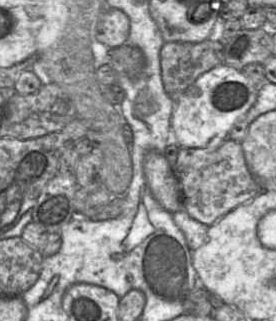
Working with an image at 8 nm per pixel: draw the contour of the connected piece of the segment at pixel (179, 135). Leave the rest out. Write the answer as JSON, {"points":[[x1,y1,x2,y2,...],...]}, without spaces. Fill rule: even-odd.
{"points":[[222,63,206,71,174,100,170,127,175,143,181,148,217,147,254,105,258,92,259,87,242,70]]}

